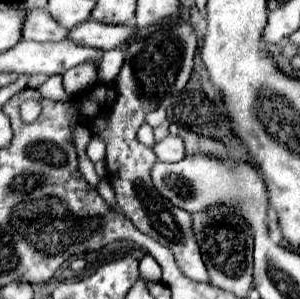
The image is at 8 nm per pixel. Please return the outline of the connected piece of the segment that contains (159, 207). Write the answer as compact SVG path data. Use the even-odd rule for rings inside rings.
M166 20L146 38L132 42L128 46L128 56L124 60L124 66L116 78L118 96L110 110L108 126L106 130L98 132L98 136L106 142L106 172L108 176L116 176L116 178L108 178L108 182L116 190L116 202L120 212L140 232L152 236L162 246L170 248L178 268L188 278L196 282L210 282L198 244L192 236L190 214L172 206L170 200L164 200L164 196L160 196L156 188L152 188L152 180L148 172L156 162L156 154L152 152L152 148L146 148L136 138L138 128L146 122L144 120L146 114L150 110L156 110L158 104L162 104L168 96L184 90L192 72L194 52L196 52L196 34L192 26L182 20Z

